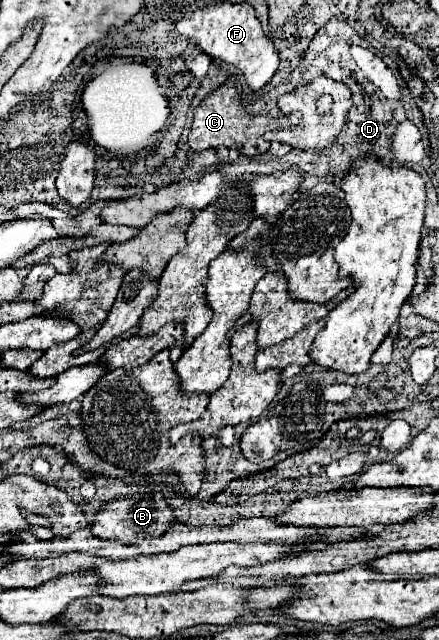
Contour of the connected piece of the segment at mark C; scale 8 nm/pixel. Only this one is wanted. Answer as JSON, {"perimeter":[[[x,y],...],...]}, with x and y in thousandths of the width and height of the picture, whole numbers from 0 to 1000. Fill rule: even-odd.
{"perimeter":[[[629,114],[624,123],[597,136],[588,145],[569,145],[551,139],[551,148],[542,142],[542,133],[533,127],[515,127],[506,136],[497,136],[487,145],[478,145],[442,173],[442,189],[437,202],[428,211],[428,223],[442,236],[465,236],[474,230],[492,233],[501,227],[519,233],[538,233],[556,245],[583,245],[601,242],[615,230],[615,223],[597,214],[606,205],[620,205],[638,195],[661,195],[661,186],[642,180],[633,167],[633,155],[651,145],[665,145],[670,139],[647,139],[651,123],[642,114]],[[538,183],[556,183],[551,189],[538,189]]]}

